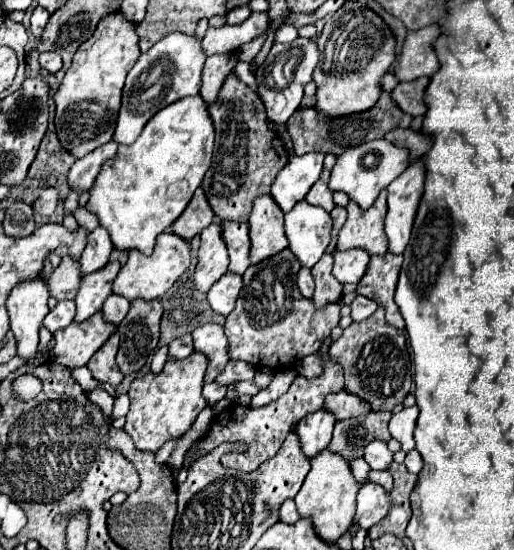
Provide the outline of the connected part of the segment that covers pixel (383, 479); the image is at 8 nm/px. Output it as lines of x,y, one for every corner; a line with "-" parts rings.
372,470
372,472
370,472
370,482
384,486
384,490
388,490
388,492
392,490
392,474
390,474
388,470
384,470
384,472

